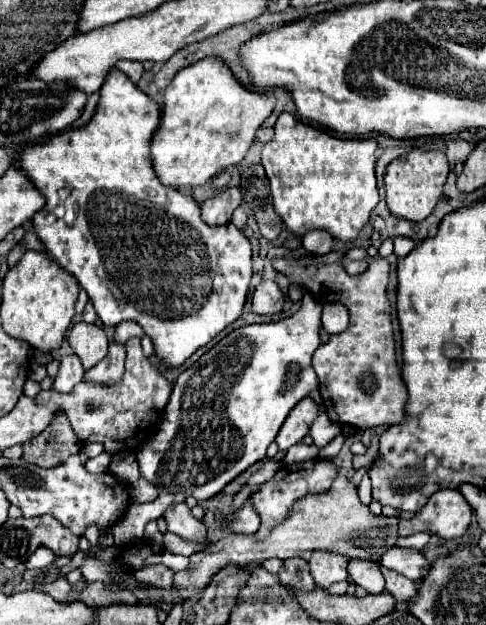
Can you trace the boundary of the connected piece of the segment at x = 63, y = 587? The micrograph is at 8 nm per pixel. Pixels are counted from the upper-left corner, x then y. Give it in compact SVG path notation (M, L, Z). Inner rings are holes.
M57 578L53 584L45 586L43 590L45 590L45 592L49 592L53 598L57 598L57 600L63 600L65 596L69 596L69 592L71 592L71 586L69 586L69 582L63 582L63 578Z

